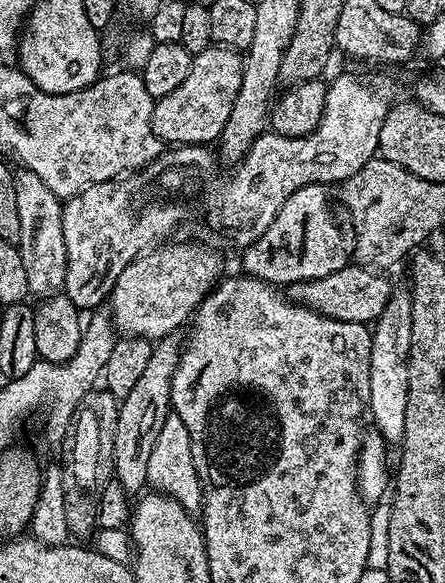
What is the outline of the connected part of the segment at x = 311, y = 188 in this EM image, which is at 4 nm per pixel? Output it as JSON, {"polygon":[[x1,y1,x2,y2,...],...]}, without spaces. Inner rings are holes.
{"polygon":[[309,185,300,187,300,191,293,193,280,207,276,219,268,223,268,231,260,235,255,241,249,242,242,253,241,272,247,277,255,277,275,287,289,287,301,281,324,279,324,275,332,275,340,271,348,263,348,245,342,242,342,233,330,214,330,197,327,186]]}

